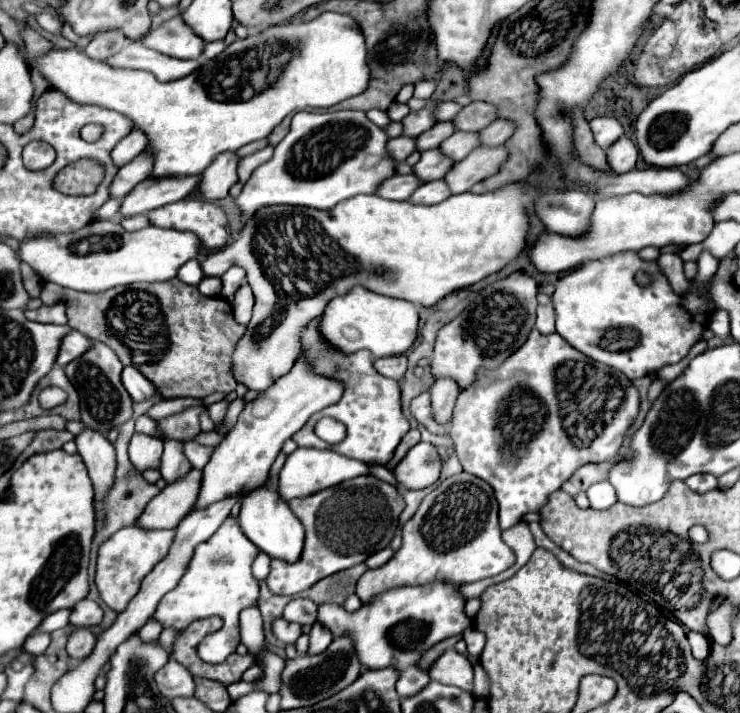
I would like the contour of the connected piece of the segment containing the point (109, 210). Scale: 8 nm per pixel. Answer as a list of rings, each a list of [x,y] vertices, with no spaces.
[[[108,200],[98,212],[94,212],[94,220],[114,220],[118,214],[122,200]]]

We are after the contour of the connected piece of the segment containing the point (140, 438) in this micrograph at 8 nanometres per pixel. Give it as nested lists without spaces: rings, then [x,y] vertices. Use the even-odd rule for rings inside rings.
[[[134,434],[128,448],[132,464],[144,472],[146,468],[158,468],[162,456],[162,440],[146,434]]]

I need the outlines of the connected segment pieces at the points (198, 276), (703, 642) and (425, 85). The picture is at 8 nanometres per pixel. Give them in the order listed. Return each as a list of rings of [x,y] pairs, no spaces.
[[[188,260],[180,270],[178,270],[178,276],[176,276],[178,280],[182,280],[182,282],[186,282],[186,284],[198,284],[202,278],[204,278],[204,274],[202,274],[202,270],[200,270],[200,262],[198,260]]]
[[[688,632],[688,642],[693,656],[701,661],[707,659],[710,654],[711,644],[707,636],[700,632]]]
[[[422,80],[422,82],[418,82],[416,88],[414,88],[414,98],[428,100],[428,98],[432,96],[434,88],[436,88],[436,82],[434,82],[434,80]]]

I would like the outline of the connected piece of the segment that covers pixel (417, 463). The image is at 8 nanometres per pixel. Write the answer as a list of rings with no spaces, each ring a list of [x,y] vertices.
[[[420,442],[408,450],[408,454],[392,472],[398,480],[398,488],[422,490],[438,480],[440,468],[442,468],[442,458],[438,456],[436,448],[432,444]]]

